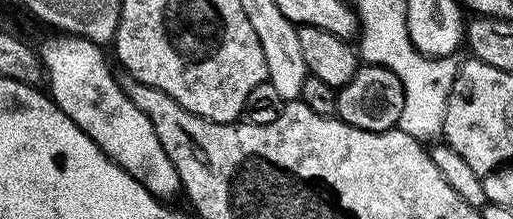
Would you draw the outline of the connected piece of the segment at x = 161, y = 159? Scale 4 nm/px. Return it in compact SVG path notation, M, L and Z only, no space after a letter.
M54 36L40 46L40 57L44 67L44 78L50 87L48 93L61 108L64 116L72 120L103 150L117 166L124 168L148 192L163 200L179 197L182 181L152 128L152 120L128 100L122 91L119 79L110 75L110 66L102 55L103 47L86 38Z

